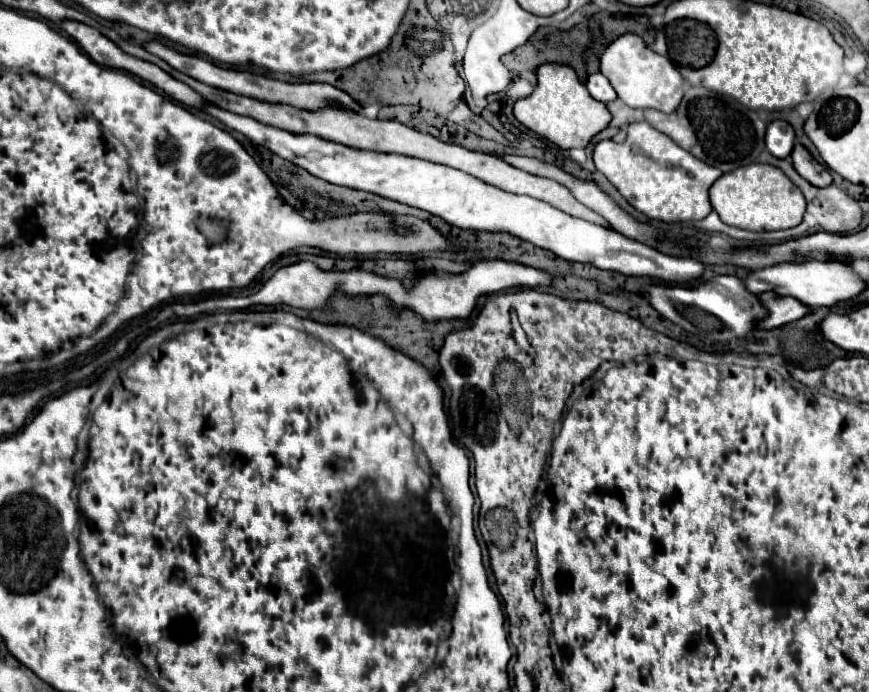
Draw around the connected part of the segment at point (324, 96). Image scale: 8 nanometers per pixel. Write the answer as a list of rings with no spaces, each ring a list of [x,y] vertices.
[[[159,41],[147,43],[145,49],[151,51],[153,55],[161,57],[165,63],[175,67],[177,71],[183,71],[185,75],[199,79],[201,83],[207,83],[211,87],[219,87],[219,89],[225,89],[225,91],[235,91],[239,95],[251,95],[253,99],[265,99],[265,103],[291,103],[293,107],[303,107],[305,111],[321,111],[321,109],[329,109],[329,107],[343,107],[343,109],[351,109],[355,113],[363,113],[363,107],[355,99],[351,99],[345,91],[331,87],[331,85],[325,85],[325,83],[283,83],[283,81],[277,81],[277,79],[271,79],[271,77],[249,73],[249,71],[223,69],[223,67],[219,67],[219,65],[207,61],[207,59],[177,53],[175,49],[161,45]]]

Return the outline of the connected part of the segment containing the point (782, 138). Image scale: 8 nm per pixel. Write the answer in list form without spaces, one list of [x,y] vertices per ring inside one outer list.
[[[773,121],[767,125],[765,145],[771,155],[785,159],[793,151],[795,145],[795,131],[787,121]]]

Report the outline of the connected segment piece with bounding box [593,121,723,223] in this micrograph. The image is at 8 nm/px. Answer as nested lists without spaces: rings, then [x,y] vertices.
[[[647,121],[631,123],[627,141],[623,143],[615,143],[611,139],[599,141],[595,145],[593,159],[597,171],[603,173],[637,211],[665,223],[705,219],[711,213],[709,187],[723,175],[717,167],[711,167],[683,151],[683,147],[653,129]]]

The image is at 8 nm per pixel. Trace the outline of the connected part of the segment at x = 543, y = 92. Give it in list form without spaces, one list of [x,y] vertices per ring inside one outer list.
[[[545,63],[539,67],[537,77],[539,83],[535,91],[527,99],[519,99],[513,107],[517,121],[523,123],[527,129],[535,131],[541,137],[547,137],[561,149],[573,149],[573,147],[587,147],[591,137],[609,125],[611,121],[609,109],[589,95],[587,87],[579,81],[573,67],[559,63]]]

